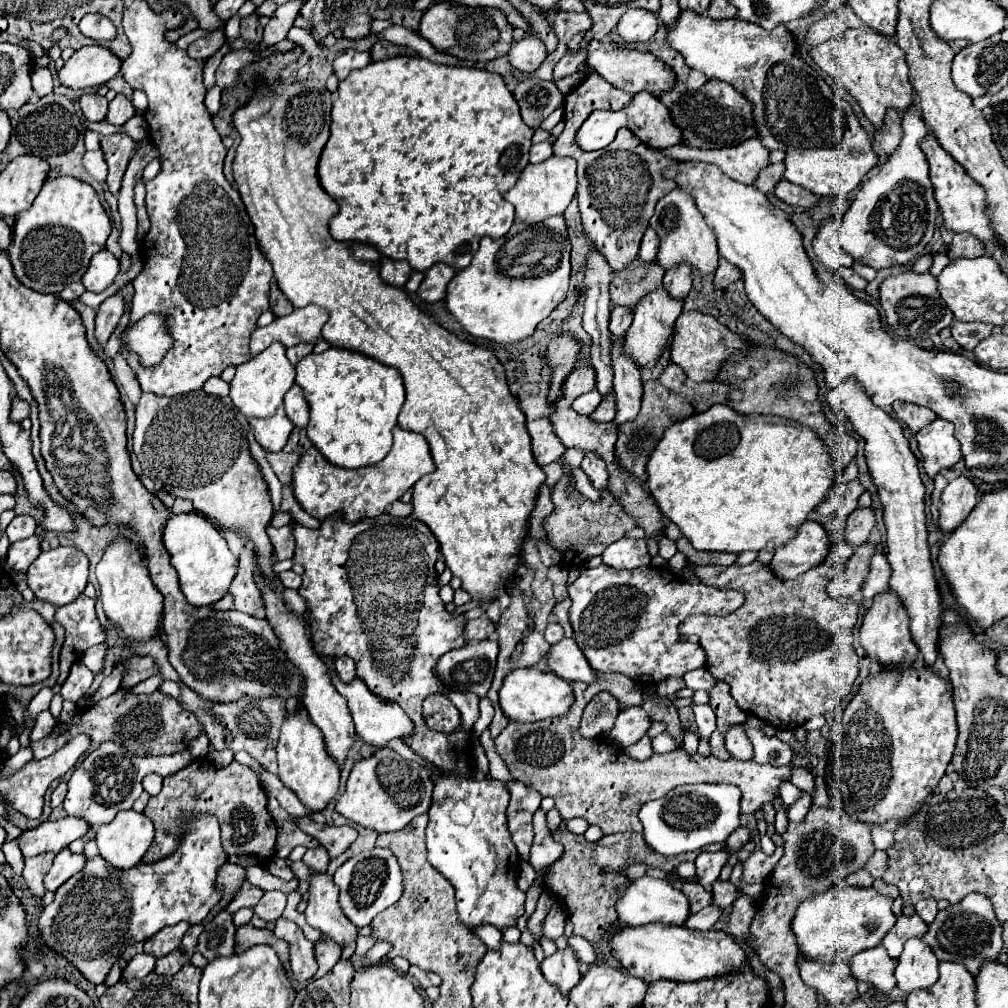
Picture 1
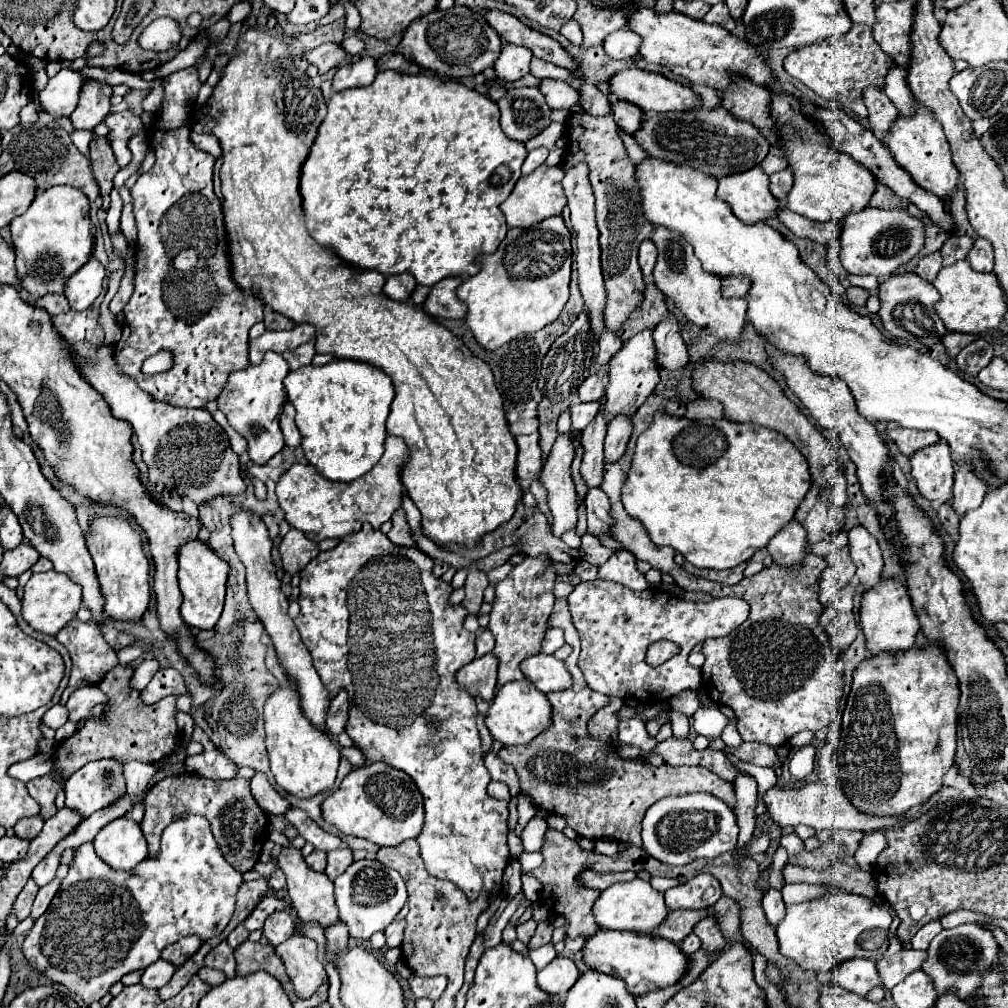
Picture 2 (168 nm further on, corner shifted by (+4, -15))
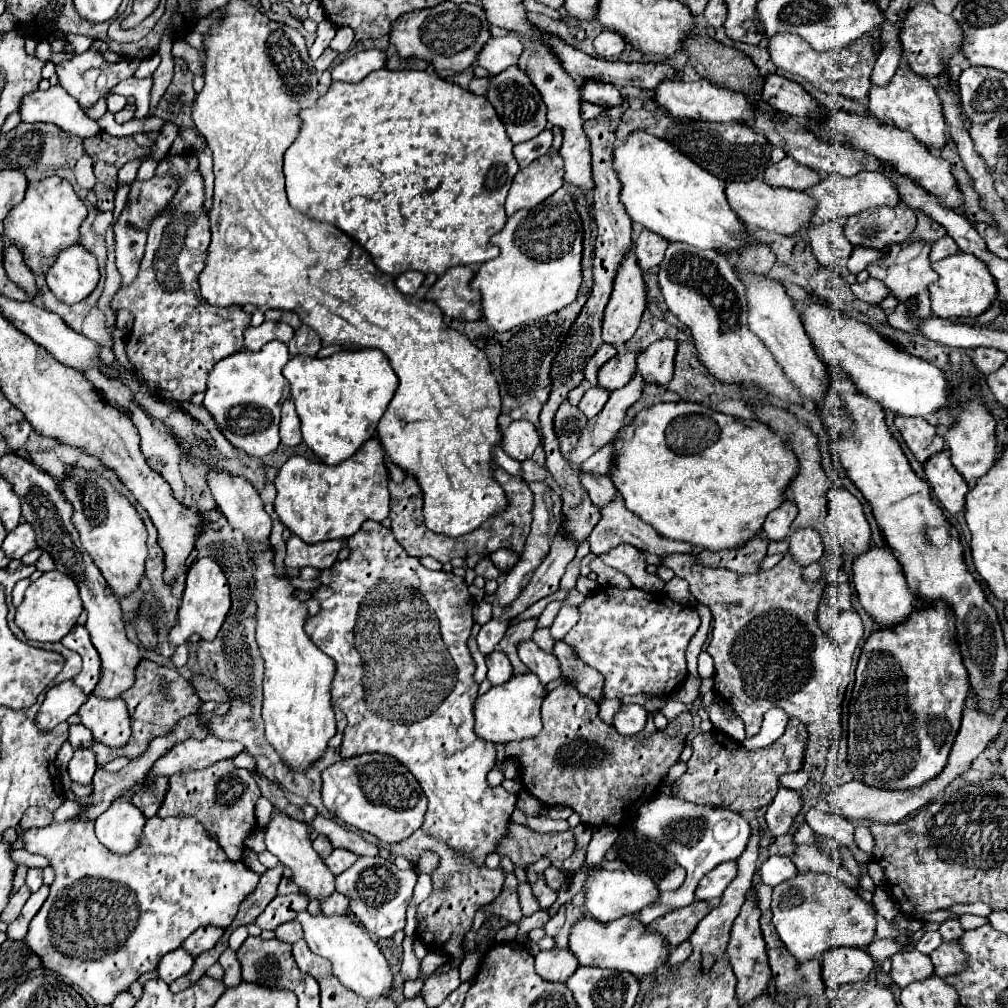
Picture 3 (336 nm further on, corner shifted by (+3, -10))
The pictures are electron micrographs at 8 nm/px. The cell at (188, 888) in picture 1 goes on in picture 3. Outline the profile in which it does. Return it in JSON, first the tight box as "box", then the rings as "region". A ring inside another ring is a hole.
{"box":[21,816,259,1004],"region":[[[171,816],[171,818],[149,818],[147,824],[145,824],[145,830],[143,830],[143,838],[139,842],[139,850],[133,850],[131,854],[127,856],[117,856],[117,854],[111,854],[105,846],[101,846],[97,842],[97,836],[95,836],[95,828],[93,828],[93,822],[89,820],[67,820],[67,822],[53,822],[45,828],[29,828],[29,830],[21,830],[21,840],[25,844],[25,850],[29,850],[31,854],[41,854],[45,858],[49,858],[49,864],[53,866],[55,870],[55,882],[51,884],[51,894],[47,898],[47,902],[41,906],[41,910],[37,912],[37,916],[31,920],[29,924],[29,932],[27,932],[27,944],[29,948],[39,956],[39,960],[43,962],[43,966],[55,974],[61,976],[63,982],[67,982],[69,986],[75,986],[79,988],[81,992],[85,992],[87,996],[93,998],[95,1004],[111,1004],[113,998],[119,994],[119,992],[125,992],[129,988],[131,982],[135,982],[141,974],[145,972],[151,972],[155,970],[159,958],[175,948],[181,946],[181,942],[193,934],[197,928],[201,926],[217,926],[217,928],[227,928],[235,914],[237,914],[237,908],[241,904],[241,900],[253,892],[253,888],[257,886],[259,882],[259,876],[249,870],[243,862],[231,862],[223,848],[217,844],[217,840],[213,840],[209,834],[207,834],[207,828],[193,816]]]}

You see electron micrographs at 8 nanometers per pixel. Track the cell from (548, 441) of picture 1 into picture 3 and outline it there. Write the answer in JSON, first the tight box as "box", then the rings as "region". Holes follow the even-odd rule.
{"box":[503,420,541,462],"region":[[[515,420],[509,428],[503,428],[503,450],[517,462],[529,460],[537,446],[541,446],[541,436],[537,428],[527,420]]]}

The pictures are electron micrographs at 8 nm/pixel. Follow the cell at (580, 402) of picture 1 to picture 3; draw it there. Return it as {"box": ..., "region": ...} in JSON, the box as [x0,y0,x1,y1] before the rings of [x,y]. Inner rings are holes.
{"box":[579,386,609,418],"region":[[[593,386],[593,388],[589,388],[585,394],[583,394],[583,398],[581,398],[581,402],[579,402],[579,410],[587,416],[587,418],[593,418],[593,416],[597,416],[599,412],[601,412],[601,408],[605,406],[605,402],[607,402],[607,398],[609,398],[609,392],[605,392],[603,388],[599,388],[599,386]]]}

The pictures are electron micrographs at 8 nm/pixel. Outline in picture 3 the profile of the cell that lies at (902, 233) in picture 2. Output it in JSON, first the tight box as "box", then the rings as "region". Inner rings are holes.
{"box":[847,246,883,274],"region":[[[855,246],[851,256],[849,256],[849,262],[847,262],[847,268],[849,272],[853,274],[859,274],[861,270],[865,270],[869,264],[873,262],[879,262],[883,258],[883,252],[881,250],[873,250],[873,248],[863,248],[863,246]]]}

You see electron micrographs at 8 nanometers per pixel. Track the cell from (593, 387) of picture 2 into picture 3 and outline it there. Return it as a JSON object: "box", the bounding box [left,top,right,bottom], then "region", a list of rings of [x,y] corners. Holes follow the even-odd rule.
{"box":[597,352,637,390],"region":[[[619,352],[599,368],[597,386],[603,390],[617,390],[625,386],[637,368],[637,352]]]}

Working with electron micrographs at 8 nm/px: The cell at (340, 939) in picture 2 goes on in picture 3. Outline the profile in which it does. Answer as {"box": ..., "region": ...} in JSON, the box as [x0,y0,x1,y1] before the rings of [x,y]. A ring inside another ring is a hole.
{"box":[321,892,349,916],"region":[[[335,892],[331,898],[327,898],[327,902],[321,902],[321,908],[323,908],[323,914],[325,916],[333,916],[333,914],[347,914],[349,910],[349,902],[343,894]]]}

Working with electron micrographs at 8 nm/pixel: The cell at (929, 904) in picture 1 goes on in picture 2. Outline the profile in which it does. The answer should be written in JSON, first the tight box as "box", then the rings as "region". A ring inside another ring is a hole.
{"box":[912,921,942,949],"region":[[[940,921],[926,923],[926,925],[912,937],[912,947],[914,947],[914,949],[928,949],[930,941],[932,941],[940,931],[942,931]]]}

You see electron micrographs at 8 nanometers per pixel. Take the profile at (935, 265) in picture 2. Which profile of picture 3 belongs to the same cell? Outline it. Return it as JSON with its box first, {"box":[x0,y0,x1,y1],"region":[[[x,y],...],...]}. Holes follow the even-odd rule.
{"box":[931,236,959,262],"region":[[[943,236],[935,244],[931,244],[931,262],[937,262],[941,256],[945,256],[945,258],[947,256],[953,256],[955,250],[959,250],[957,244],[951,242],[949,236]]]}

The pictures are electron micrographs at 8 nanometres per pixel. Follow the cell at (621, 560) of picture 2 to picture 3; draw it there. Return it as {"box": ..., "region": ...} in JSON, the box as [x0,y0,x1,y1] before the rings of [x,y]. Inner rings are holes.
{"box":[601,544,665,590],"region":[[[621,544],[621,546],[611,548],[609,552],[601,554],[601,560],[607,566],[623,572],[633,582],[633,586],[639,586],[641,590],[663,590],[665,586],[665,582],[659,580],[659,576],[649,574],[645,570],[647,564],[645,564],[643,554],[631,544]]]}

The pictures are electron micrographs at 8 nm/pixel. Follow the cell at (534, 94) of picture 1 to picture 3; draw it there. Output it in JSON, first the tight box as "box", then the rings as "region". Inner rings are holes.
{"box":[487,66,547,144],"region":[[[511,66],[511,70],[505,70],[503,74],[491,78],[487,100],[497,110],[497,116],[505,124],[513,144],[521,144],[521,142],[527,142],[527,140],[535,138],[547,126],[547,120],[545,120],[545,110],[547,108],[543,106],[541,94],[531,84],[529,76],[525,72],[521,72],[517,66]]]}

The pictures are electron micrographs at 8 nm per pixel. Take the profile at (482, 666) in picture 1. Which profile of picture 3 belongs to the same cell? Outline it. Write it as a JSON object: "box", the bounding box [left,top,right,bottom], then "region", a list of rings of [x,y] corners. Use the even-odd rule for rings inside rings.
{"box":[485,650,513,686],"region":[[[499,650],[491,652],[491,654],[485,658],[485,662],[487,662],[487,680],[489,680],[493,686],[503,684],[503,682],[507,682],[507,680],[513,676],[511,664],[509,664],[509,660],[507,660],[507,656],[505,656],[503,652],[499,652]]]}

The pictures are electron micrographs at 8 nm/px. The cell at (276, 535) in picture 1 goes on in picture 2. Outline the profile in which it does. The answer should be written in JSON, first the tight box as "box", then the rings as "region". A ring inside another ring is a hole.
{"box":[278,529,320,575],"region":[[[290,529],[282,537],[278,551],[282,557],[282,567],[290,575],[294,575],[302,567],[306,567],[306,563],[310,563],[310,559],[314,559],[320,553],[318,545],[314,541],[306,539],[306,535],[302,531],[296,531],[296,529]]]}

